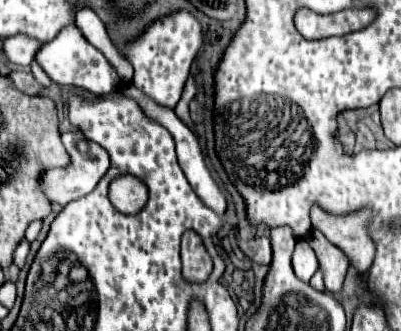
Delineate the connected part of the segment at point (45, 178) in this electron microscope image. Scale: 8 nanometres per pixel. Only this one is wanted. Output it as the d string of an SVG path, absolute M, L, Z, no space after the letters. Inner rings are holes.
M67 131L67 133L61 135L61 139L63 139L63 145L65 145L67 153L71 155L71 165L67 165L65 169L51 169L49 173L43 173L41 183L43 183L43 189L45 189L47 197L53 203L67 205L69 201L85 197L95 189L99 179L109 169L109 155L105 153L105 149L101 145L97 145L97 143L89 141L87 137L83 137L81 131Z

